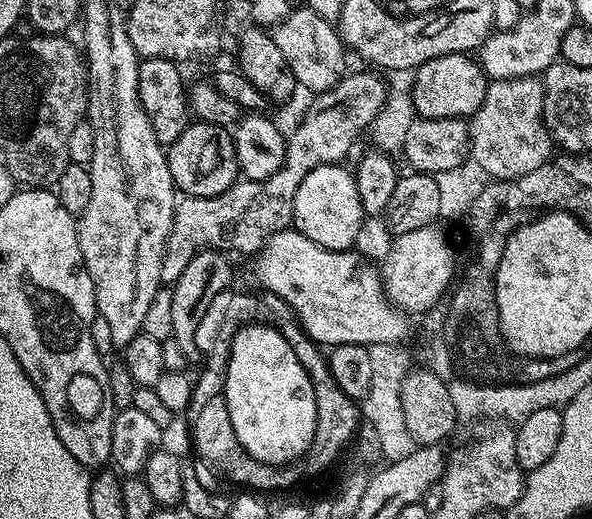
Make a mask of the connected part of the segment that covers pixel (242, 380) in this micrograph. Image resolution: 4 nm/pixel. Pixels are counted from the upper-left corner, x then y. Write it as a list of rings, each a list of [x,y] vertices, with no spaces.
[[[252,322],[243,324],[231,342],[230,359],[227,364],[226,387],[224,391],[228,416],[232,416],[232,432],[240,440],[248,456],[256,456],[264,464],[284,466],[296,462],[314,444],[316,432],[316,396],[313,380],[308,376],[304,364],[292,352],[292,344],[280,336],[275,326]]]

